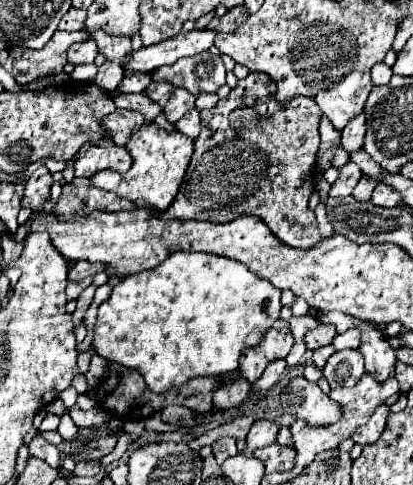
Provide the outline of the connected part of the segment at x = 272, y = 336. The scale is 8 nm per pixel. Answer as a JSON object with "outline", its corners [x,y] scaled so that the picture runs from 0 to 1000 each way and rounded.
{"outline":[[[671,658],[637,691],[637,699],[627,703],[627,711],[617,715],[598,715],[584,728],[579,740],[579,765],[584,773],[603,786],[617,790],[642,757],[666,744],[666,740],[690,740],[695,728],[709,715],[709,687],[700,678],[700,666],[685,658]]]}

